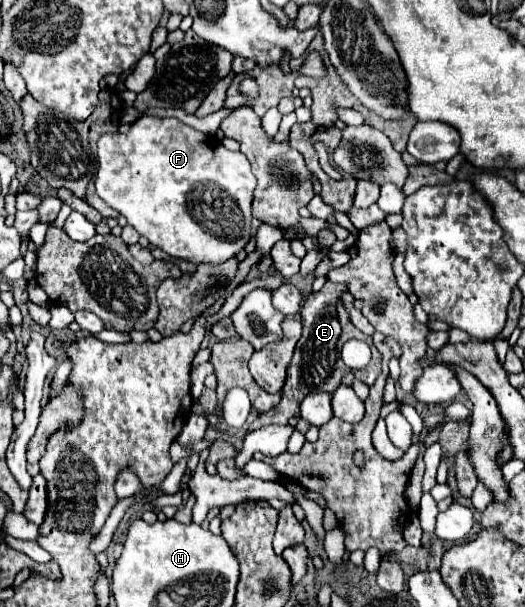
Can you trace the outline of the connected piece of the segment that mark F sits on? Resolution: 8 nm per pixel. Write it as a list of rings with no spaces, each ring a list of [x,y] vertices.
[[[144,115],[128,133],[102,135],[98,141],[98,197],[126,217],[128,225],[146,237],[152,247],[196,265],[224,263],[246,247],[254,235],[250,209],[254,187],[256,177],[250,171],[248,159],[240,151],[228,151],[214,135],[200,133],[176,117]]]

